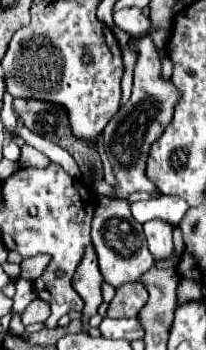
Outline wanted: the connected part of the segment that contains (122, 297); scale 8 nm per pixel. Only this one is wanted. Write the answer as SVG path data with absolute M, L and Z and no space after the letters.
M132 282L132 284L122 284L120 288L116 288L116 296L110 302L110 318L132 318L138 316L138 312L142 310L142 306L148 300L148 292L140 282Z

